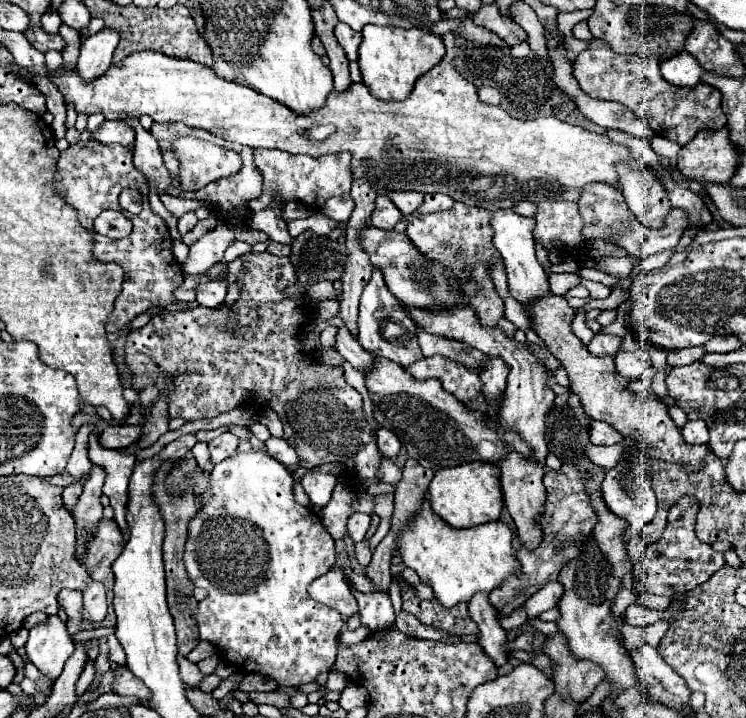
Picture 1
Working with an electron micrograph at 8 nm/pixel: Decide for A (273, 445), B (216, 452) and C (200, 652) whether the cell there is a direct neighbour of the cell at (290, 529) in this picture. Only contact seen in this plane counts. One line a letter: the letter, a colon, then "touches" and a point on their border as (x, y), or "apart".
A: touches (275, 458)
B: touches (226, 457)
C: touches (211, 643)

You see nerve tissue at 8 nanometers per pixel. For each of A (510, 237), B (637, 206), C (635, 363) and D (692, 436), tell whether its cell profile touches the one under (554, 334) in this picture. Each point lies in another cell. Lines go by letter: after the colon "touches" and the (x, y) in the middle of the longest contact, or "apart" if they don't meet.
A: touches (535, 296)
B: apart
C: touches (618, 373)
D: touches (690, 443)

